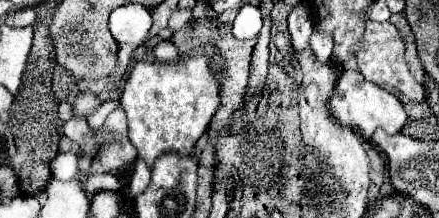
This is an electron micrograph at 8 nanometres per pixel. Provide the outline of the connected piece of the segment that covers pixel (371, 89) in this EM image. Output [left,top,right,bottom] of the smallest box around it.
[329,71,407,141]

